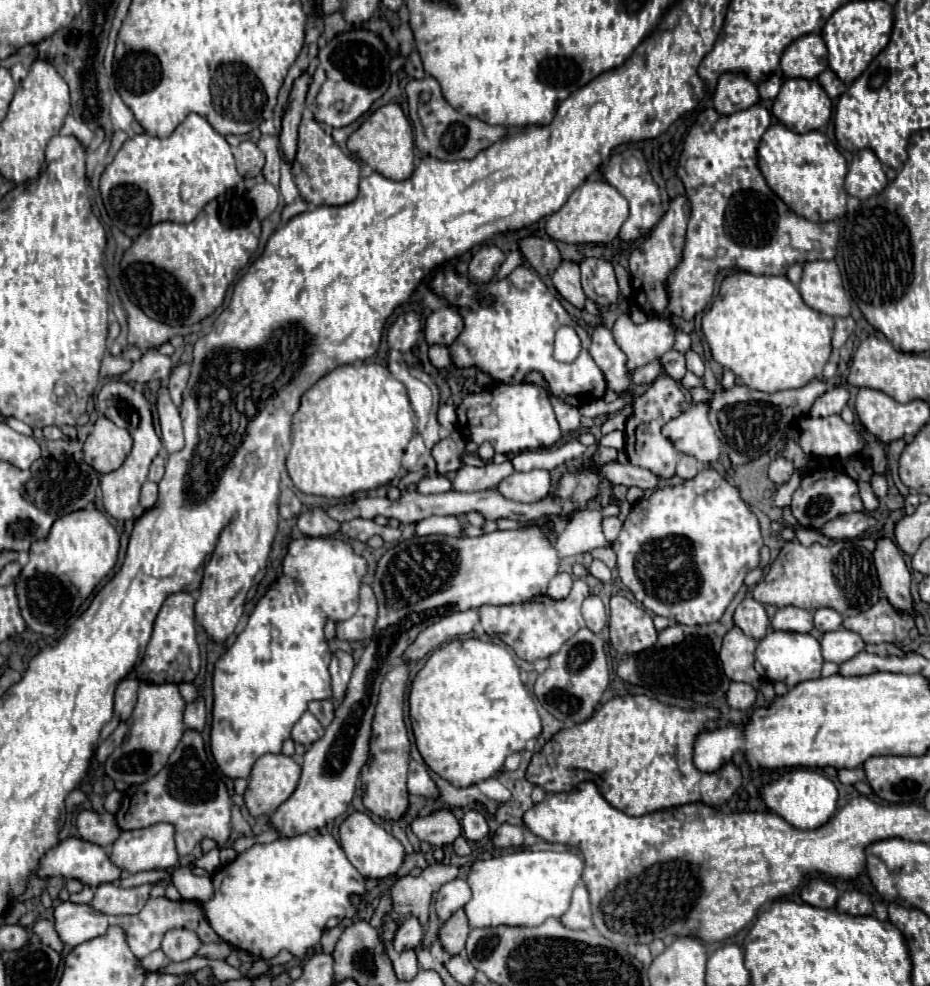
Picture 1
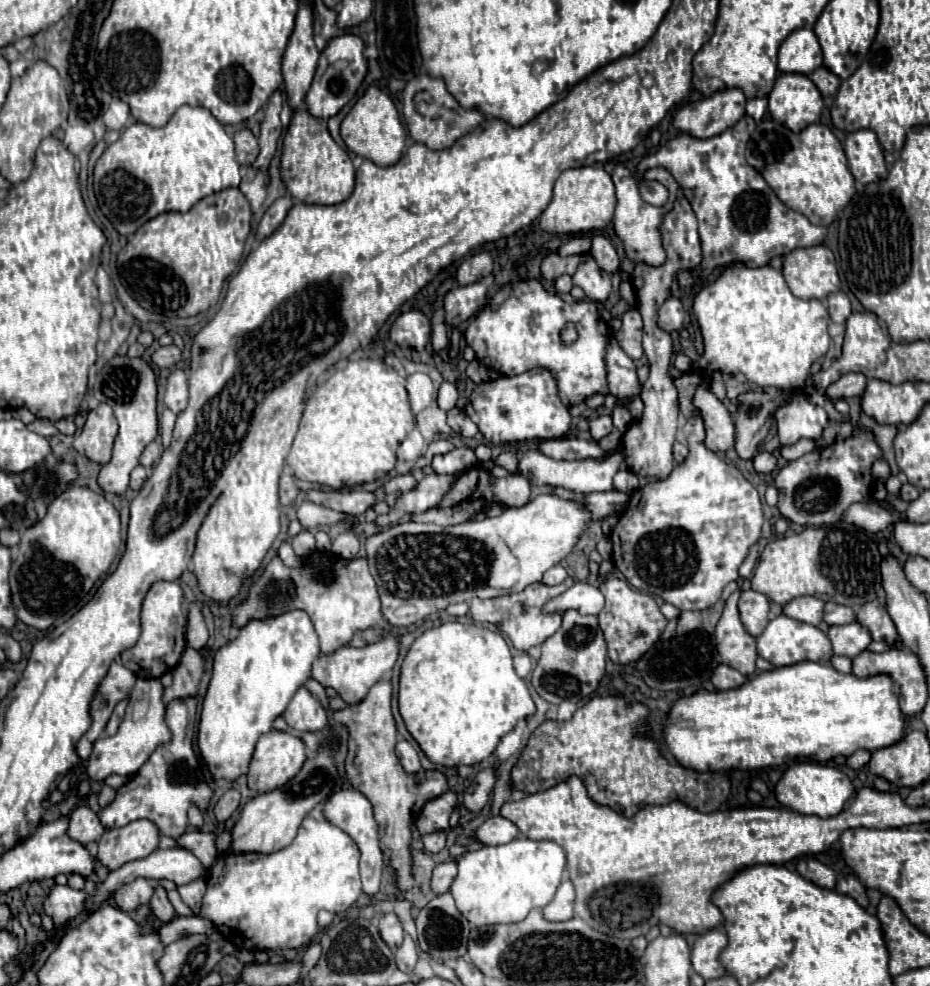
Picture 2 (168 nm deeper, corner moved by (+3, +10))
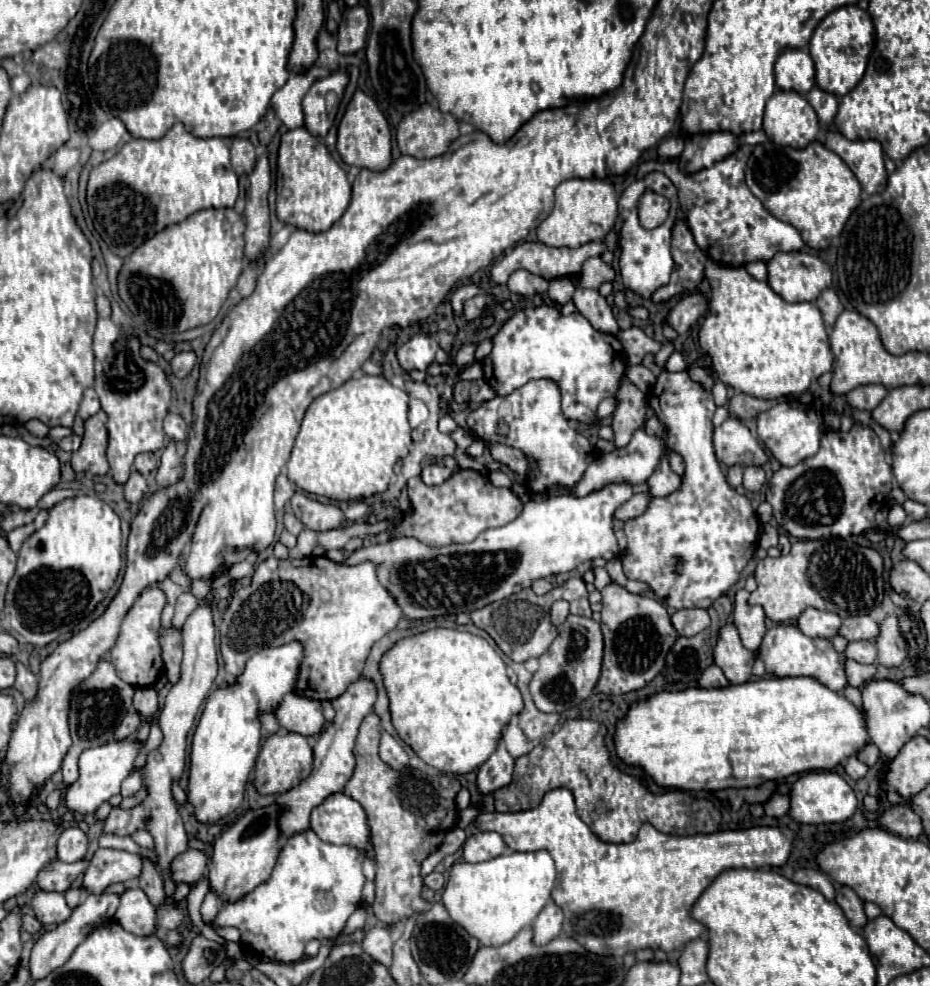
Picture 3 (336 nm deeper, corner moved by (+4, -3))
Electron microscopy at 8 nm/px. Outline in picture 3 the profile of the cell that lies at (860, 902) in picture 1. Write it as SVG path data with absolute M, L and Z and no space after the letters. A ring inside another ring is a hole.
M843 886L839 892L837 892L837 898L835 898L837 906L845 912L849 924L853 928L863 928L865 922L867 922L867 916L863 912L863 900L849 888L849 886Z

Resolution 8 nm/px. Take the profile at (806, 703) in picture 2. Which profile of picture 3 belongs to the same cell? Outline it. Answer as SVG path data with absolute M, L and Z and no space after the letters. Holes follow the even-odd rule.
M799 676L799 678L759 678L745 682L741 686L727 686L727 688L687 688L683 692L659 692L653 698L647 698L643 702L637 702L629 708L627 716L617 722L617 732L615 732L615 746L617 746L617 756L627 762L641 766L659 786L665 788L677 788L677 790L725 790L725 788L749 788L749 786L759 786L767 780L783 780L791 774L801 774L809 770L833 770L837 764L843 760L857 756L867 744L869 744L869 728L867 728L867 718L861 708L857 708L851 700L847 700L841 692L829 690L825 684L821 684L817 678L809 676Z

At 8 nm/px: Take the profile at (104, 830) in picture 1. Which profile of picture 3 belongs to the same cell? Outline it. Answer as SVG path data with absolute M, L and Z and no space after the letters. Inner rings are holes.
M70 826L57 842L57 858L61 862L77 862L87 854L89 838L77 826Z

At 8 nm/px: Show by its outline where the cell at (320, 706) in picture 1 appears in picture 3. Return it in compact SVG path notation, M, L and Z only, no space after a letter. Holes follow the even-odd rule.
M371 712L365 716L355 740L353 754L357 758L357 766L345 786L345 794L361 802L371 826L371 842L377 862L373 912L381 922L397 922L405 916L417 912L423 914L427 910L427 902L421 898L423 882L419 868L421 862L443 842L441 834L437 836L437 830L447 832L457 824L459 810L455 806L455 796L461 790L461 784L457 778L447 774L431 776L413 768L395 772L377 754L379 736L381 720L375 712ZM401 802L405 802L405 806ZM419 818L425 818L425 824L421 824Z

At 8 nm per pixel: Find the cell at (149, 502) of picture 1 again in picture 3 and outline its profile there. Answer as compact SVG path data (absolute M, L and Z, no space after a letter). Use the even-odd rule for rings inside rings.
M133 470L133 474L129 476L129 480L125 482L123 488L125 488L125 500L131 504L137 504L137 502L141 502L141 498L147 492L147 482L137 470Z

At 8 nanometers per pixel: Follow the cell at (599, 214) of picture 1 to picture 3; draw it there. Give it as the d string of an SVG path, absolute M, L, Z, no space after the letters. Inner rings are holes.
M571 178L555 188L555 208L537 228L539 242L547 246L577 248L593 240L603 240L617 220L617 192L605 180Z

